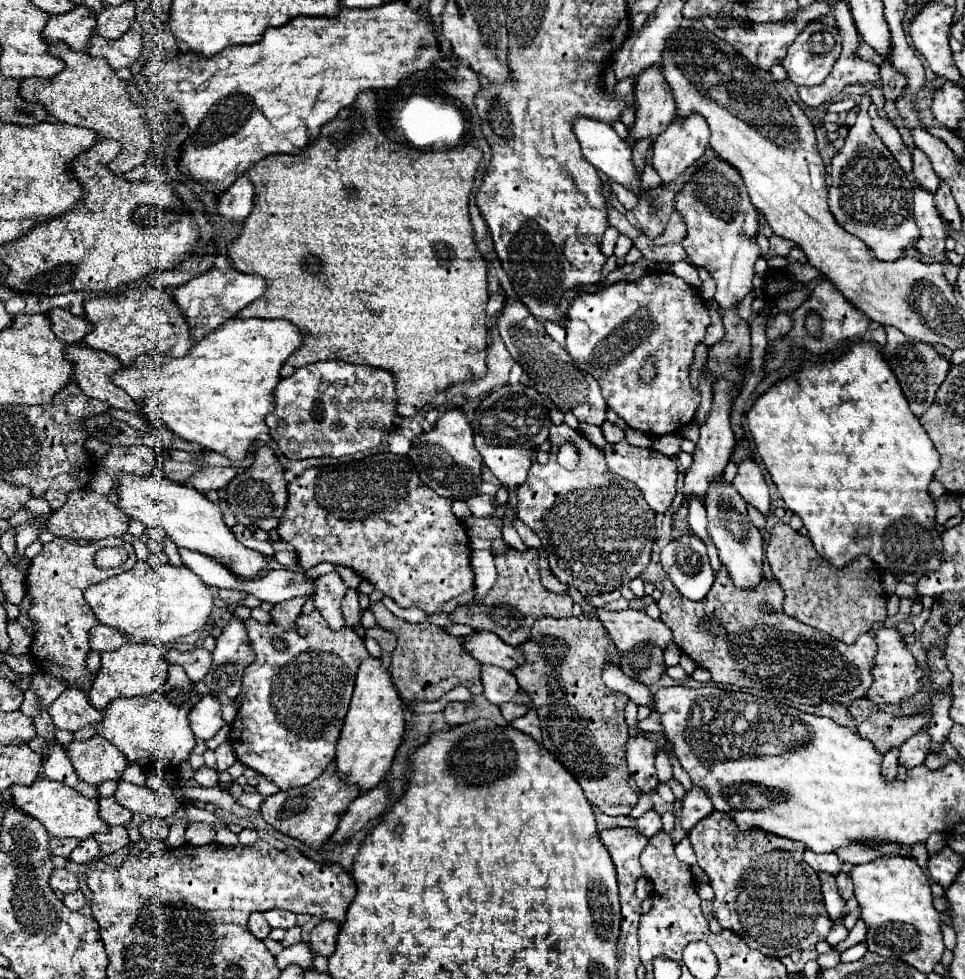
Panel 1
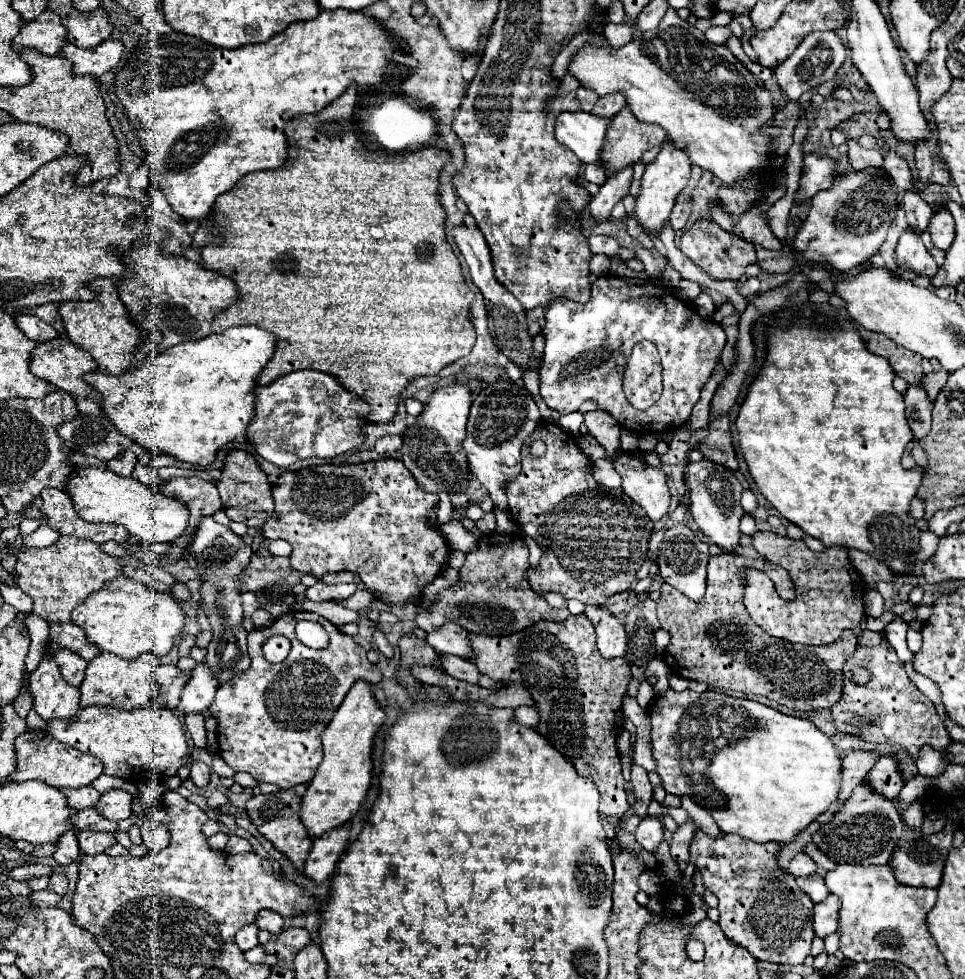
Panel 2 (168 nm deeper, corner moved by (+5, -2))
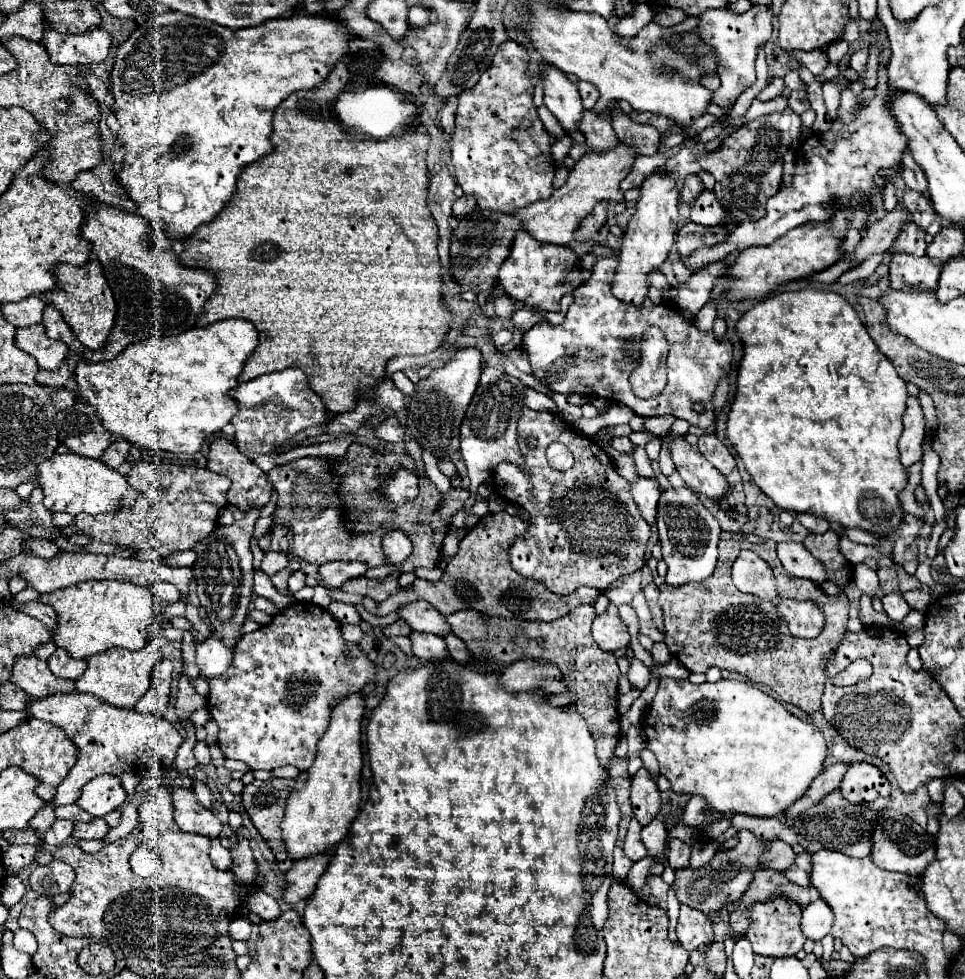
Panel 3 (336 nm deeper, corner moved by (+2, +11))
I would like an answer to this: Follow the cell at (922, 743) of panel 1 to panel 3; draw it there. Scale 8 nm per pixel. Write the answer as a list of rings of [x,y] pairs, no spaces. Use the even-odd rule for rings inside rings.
[[[862,761],[850,765],[840,791],[850,803],[870,803],[890,795],[890,783],[876,765]]]

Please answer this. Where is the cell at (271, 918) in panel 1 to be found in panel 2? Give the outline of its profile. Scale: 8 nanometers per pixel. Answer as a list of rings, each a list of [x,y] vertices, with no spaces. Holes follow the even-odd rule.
[[[261,910],[261,912],[257,914],[255,924],[257,924],[261,930],[267,930],[267,932],[271,932],[271,934],[279,934],[279,932],[283,930],[283,918],[281,918],[277,912],[273,912],[273,910]]]

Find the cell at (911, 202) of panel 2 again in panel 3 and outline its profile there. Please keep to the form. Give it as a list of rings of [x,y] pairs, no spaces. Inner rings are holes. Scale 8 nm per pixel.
[[[914,221],[904,223],[900,235],[894,241],[894,251],[912,251],[914,255],[926,253],[926,241],[924,241],[926,231],[918,227]]]

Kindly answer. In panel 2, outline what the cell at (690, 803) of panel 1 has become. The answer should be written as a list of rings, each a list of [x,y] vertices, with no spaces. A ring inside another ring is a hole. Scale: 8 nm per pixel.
[[[693,822],[679,826],[671,838],[671,856],[675,862],[689,862],[691,840],[693,840]]]

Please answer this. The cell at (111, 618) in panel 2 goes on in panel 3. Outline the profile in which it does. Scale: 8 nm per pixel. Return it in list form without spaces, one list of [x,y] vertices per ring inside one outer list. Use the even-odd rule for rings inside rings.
[[[80,581],[68,589],[50,593],[48,603],[58,611],[56,645],[80,659],[110,647],[140,651],[148,641],[148,627],[154,621],[160,621],[162,625],[168,623],[156,605],[154,593],[148,587],[130,581]]]

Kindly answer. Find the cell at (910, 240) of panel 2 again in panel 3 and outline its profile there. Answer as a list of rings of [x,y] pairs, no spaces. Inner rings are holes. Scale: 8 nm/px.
[[[896,253],[890,259],[890,283],[896,289],[932,287],[936,289],[940,267],[928,255]]]

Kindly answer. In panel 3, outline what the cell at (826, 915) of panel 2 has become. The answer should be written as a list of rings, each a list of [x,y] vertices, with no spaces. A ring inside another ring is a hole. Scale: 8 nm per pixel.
[[[818,897],[802,913],[802,929],[804,929],[804,935],[808,939],[820,941],[824,935],[830,933],[832,921],[834,921],[832,909],[828,907],[828,903],[822,897]]]

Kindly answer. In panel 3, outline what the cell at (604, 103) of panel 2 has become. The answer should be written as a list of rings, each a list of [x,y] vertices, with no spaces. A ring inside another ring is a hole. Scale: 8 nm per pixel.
[[[610,101],[608,107],[600,113],[596,113],[594,109],[588,109],[584,113],[584,119],[580,121],[580,127],[584,127],[584,135],[586,135],[586,151],[590,149],[608,149],[614,147],[618,143],[616,133],[612,129],[612,119],[614,119],[614,109],[616,109],[616,101]]]

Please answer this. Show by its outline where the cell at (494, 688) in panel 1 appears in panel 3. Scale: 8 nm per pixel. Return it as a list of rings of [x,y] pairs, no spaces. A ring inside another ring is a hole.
[[[412,633],[410,635],[412,639],[412,649],[414,649],[414,655],[418,659],[424,659],[424,661],[444,661],[444,659],[450,659],[450,651],[444,643],[442,637],[436,637],[436,635],[430,635],[430,633]]]

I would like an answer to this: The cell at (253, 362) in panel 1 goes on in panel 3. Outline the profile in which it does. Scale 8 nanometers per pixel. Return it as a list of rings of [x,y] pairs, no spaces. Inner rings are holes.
[[[224,319],[208,327],[188,329],[176,337],[152,337],[128,345],[112,361],[80,361],[76,365],[76,381],[80,395],[96,407],[104,427],[138,447],[170,451],[170,453],[198,453],[202,443],[212,433],[218,433],[238,413],[232,391],[238,387],[238,375],[244,363],[258,347],[258,329],[246,319]]]

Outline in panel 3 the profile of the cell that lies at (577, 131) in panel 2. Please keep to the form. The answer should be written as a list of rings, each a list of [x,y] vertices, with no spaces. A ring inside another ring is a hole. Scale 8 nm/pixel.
[[[540,67],[540,73],[544,73],[544,105],[556,115],[566,131],[578,131],[578,123],[586,111],[578,87],[556,67]]]

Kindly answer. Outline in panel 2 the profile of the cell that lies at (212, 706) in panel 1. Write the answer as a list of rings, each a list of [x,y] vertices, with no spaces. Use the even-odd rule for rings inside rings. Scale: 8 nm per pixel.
[[[205,662],[197,664],[191,672],[191,678],[187,680],[183,694],[181,694],[181,702],[177,706],[177,710],[181,714],[191,714],[191,712],[203,712],[205,708],[209,708],[209,704],[215,698],[219,684],[217,678],[211,676],[209,666]]]

